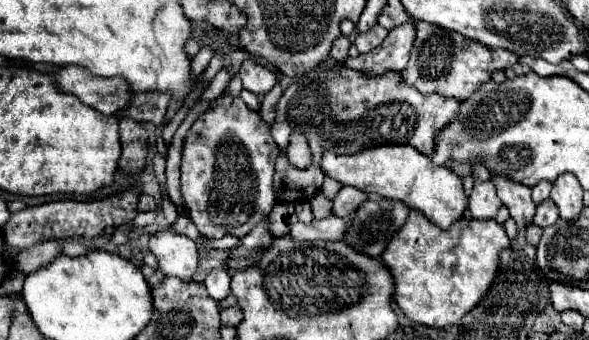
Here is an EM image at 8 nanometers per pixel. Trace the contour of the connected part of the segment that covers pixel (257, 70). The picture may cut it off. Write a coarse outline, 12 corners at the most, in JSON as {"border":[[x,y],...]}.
{"border":[[252,60],[242,64],[238,76],[254,94],[268,94],[276,74]]}

